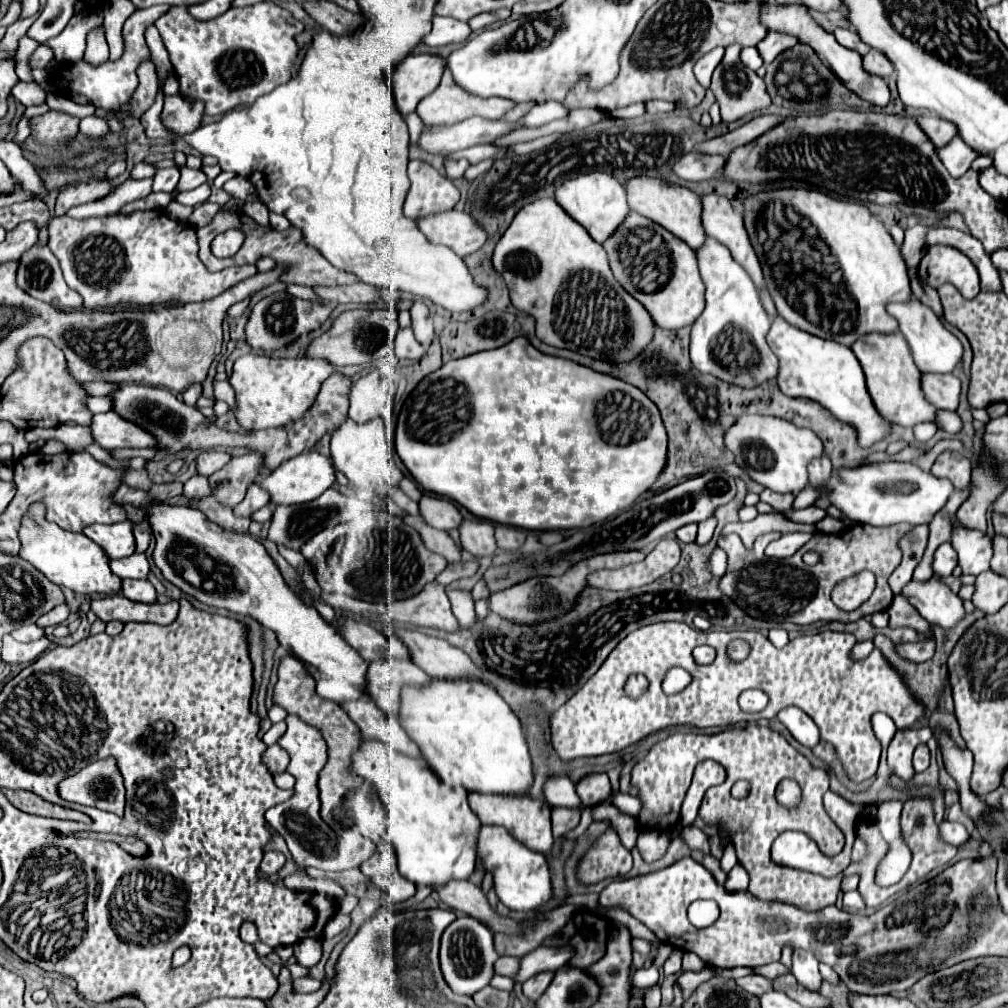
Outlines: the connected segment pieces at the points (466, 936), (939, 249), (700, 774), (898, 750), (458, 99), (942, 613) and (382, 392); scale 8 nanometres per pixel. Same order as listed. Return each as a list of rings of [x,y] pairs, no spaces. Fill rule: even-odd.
[[[461,916],[443,932],[439,958],[441,958],[443,976],[445,976],[447,984],[453,988],[453,992],[473,996],[477,990],[489,986],[491,978],[495,976],[493,964],[499,958],[499,954],[495,950],[493,932],[485,924],[477,922],[475,918]]]
[[[929,246],[919,264],[919,278],[933,288],[951,282],[965,298],[979,294],[977,268],[953,246]]]
[[[705,760],[696,766],[693,782],[691,782],[685,800],[683,800],[683,806],[681,806],[680,824],[683,826],[693,824],[707,788],[723,783],[725,778],[725,769],[713,760]]]
[[[913,726],[905,730],[897,730],[887,749],[887,764],[895,776],[903,782],[911,782],[915,776],[911,756],[919,744],[925,744],[933,738],[933,730],[929,726]]]
[[[443,70],[441,84],[417,104],[417,114],[429,124],[451,124],[471,116],[499,120],[507,110],[513,108],[511,100],[505,98],[479,98],[461,90],[449,70]]]
[[[931,578],[929,582],[909,582],[903,594],[929,624],[951,630],[965,618],[961,598],[935,578]]]
[[[377,370],[369,372],[363,378],[353,382],[349,400],[349,418],[353,422],[371,422],[373,418],[381,416],[385,406],[391,406],[395,398],[395,388],[389,380],[383,380]]]

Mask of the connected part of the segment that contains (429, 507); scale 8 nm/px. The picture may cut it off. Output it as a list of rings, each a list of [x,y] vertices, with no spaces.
[[[425,494],[419,502],[419,508],[421,508],[421,516],[425,518],[425,522],[433,528],[439,528],[439,530],[459,528],[463,522],[463,516],[455,508],[455,504],[441,500],[439,496]]]

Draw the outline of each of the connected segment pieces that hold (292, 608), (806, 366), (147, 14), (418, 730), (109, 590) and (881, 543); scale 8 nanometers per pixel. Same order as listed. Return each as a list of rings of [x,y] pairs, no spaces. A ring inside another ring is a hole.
[[[121,484],[115,492],[115,502],[151,504],[147,514],[155,534],[153,560],[171,584],[209,606],[257,618],[265,628],[277,634],[281,646],[289,648],[305,662],[309,674],[317,682],[317,694],[323,698],[341,704],[365,694],[361,686],[365,686],[365,670],[369,662],[365,662],[315,608],[307,608],[301,602],[301,598],[285,584],[279,568],[259,540],[251,534],[223,530],[197,508],[151,502],[147,492],[133,490],[127,484]]]
[[[777,316],[771,324],[767,344],[779,358],[781,370],[777,384],[787,396],[807,398],[821,404],[837,420],[849,424],[857,432],[857,442],[861,448],[871,448],[875,442],[881,442],[891,434],[891,424],[877,414],[877,408],[869,398],[861,364],[857,362],[851,348],[803,332],[785,322],[781,316]]]
[[[151,6],[151,8],[145,8],[145,10],[135,10],[127,20],[125,20],[125,24],[123,24],[123,44],[125,44],[125,48],[123,48],[123,54],[121,54],[121,58],[117,58],[117,60],[107,60],[107,62],[103,62],[103,64],[99,64],[99,66],[93,66],[93,64],[89,64],[89,62],[85,62],[85,60],[77,60],[77,62],[73,62],[73,64],[69,64],[67,68],[63,68],[63,70],[59,70],[57,72],[57,76],[55,76],[55,80],[51,78],[51,82],[53,82],[53,86],[59,90],[59,94],[63,94],[63,96],[69,96],[69,94],[77,94],[77,96],[85,96],[87,100],[89,100],[89,104],[97,110],[97,112],[105,112],[105,114],[109,114],[113,108],[119,108],[119,106],[123,106],[123,102],[129,102],[129,98],[133,96],[133,92],[135,92],[135,88],[137,88],[137,74],[135,74],[135,70],[137,70],[137,66],[139,66],[139,62],[141,60],[145,60],[145,58],[149,58],[149,48],[147,48],[147,44],[145,44],[145,30],[147,30],[147,26],[151,26],[151,24],[155,24],[155,20],[161,16],[161,14],[165,14],[165,10],[169,10],[171,6]]]
[[[431,680],[423,688],[405,688],[401,694],[401,726],[421,746],[431,770],[449,786],[463,786],[469,792],[529,796],[533,786],[533,760],[521,722],[511,706],[487,684],[473,680]]]
[[[33,504],[29,516],[25,516],[19,538],[21,538],[21,558],[31,562],[39,572],[43,572],[53,584],[71,588],[79,594],[119,594],[121,580],[109,570],[109,556],[85,534],[75,534],[49,524],[43,518],[45,506]]]
[[[855,524],[851,526],[849,530],[843,530],[839,532],[837,536],[833,534],[817,534],[813,536],[805,546],[801,546],[791,558],[785,558],[785,560],[771,560],[765,556],[765,546],[771,542],[771,540],[777,540],[781,538],[779,532],[769,532],[769,534],[763,534],[755,540],[753,548],[747,550],[741,542],[741,538],[737,534],[729,534],[729,536],[719,536],[719,548],[723,548],[727,552],[727,572],[721,576],[719,580],[719,590],[733,598],[733,602],[737,602],[737,606],[741,606],[741,610],[745,610],[745,614],[753,616],[753,618],[759,618],[759,620],[769,620],[769,622],[793,622],[793,624],[799,624],[799,626],[805,626],[805,624],[813,624],[815,620],[831,620],[831,618],[845,618],[845,612],[841,608],[837,608],[831,600],[831,590],[845,578],[851,578],[853,574],[859,574],[861,570],[869,570],[875,574],[877,578],[877,588],[875,592],[871,594],[869,600],[863,602],[861,608],[887,608],[893,600],[893,592],[887,584],[889,576],[893,574],[893,570],[899,566],[901,562],[901,548],[899,548],[899,538],[903,538],[905,534],[909,534],[913,526],[911,524],[897,524],[897,526],[885,526],[885,528],[879,528],[879,526],[869,526],[869,524]],[[809,550],[815,550],[821,554],[821,560],[817,566],[807,566],[803,568],[803,554],[809,552]]]

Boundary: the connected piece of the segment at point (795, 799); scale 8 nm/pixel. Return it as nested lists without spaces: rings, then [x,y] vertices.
[[[785,778],[783,782],[779,782],[777,786],[777,802],[785,808],[791,808],[791,806],[797,806],[801,802],[801,788],[795,780],[789,780]]]

